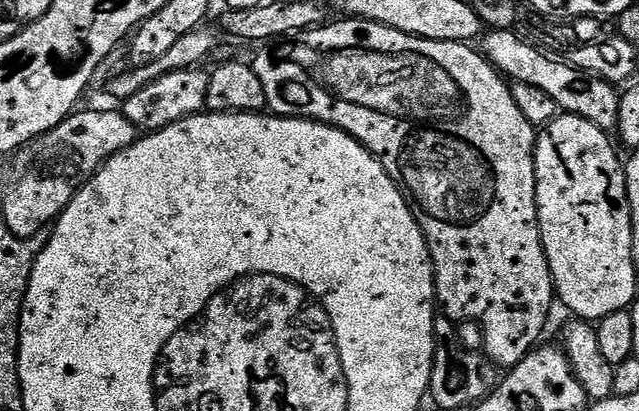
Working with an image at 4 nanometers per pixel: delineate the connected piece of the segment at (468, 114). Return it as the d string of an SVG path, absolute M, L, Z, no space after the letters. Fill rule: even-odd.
M363 17L336 19L314 29L305 29L291 39L260 47L256 58L251 58L252 69L266 91L268 109L277 117L305 117L307 121L320 121L333 125L344 133L349 133L356 141L361 141L382 163L382 167L402 186L402 192L412 207L412 214L422 227L422 235L432 256L432 266L436 276L436 299L442 313L452 322L477 321L484 332L484 348L489 361L497 367L511 367L519 363L526 354L537 348L540 336L548 325L548 312L554 305L552 272L544 254L544 244L540 238L540 220L536 210L536 139L537 130L518 111L514 103L509 82L489 63L483 52L472 50L473 46L459 41L427 41L412 37L397 29L391 29L377 21L366 21Z

